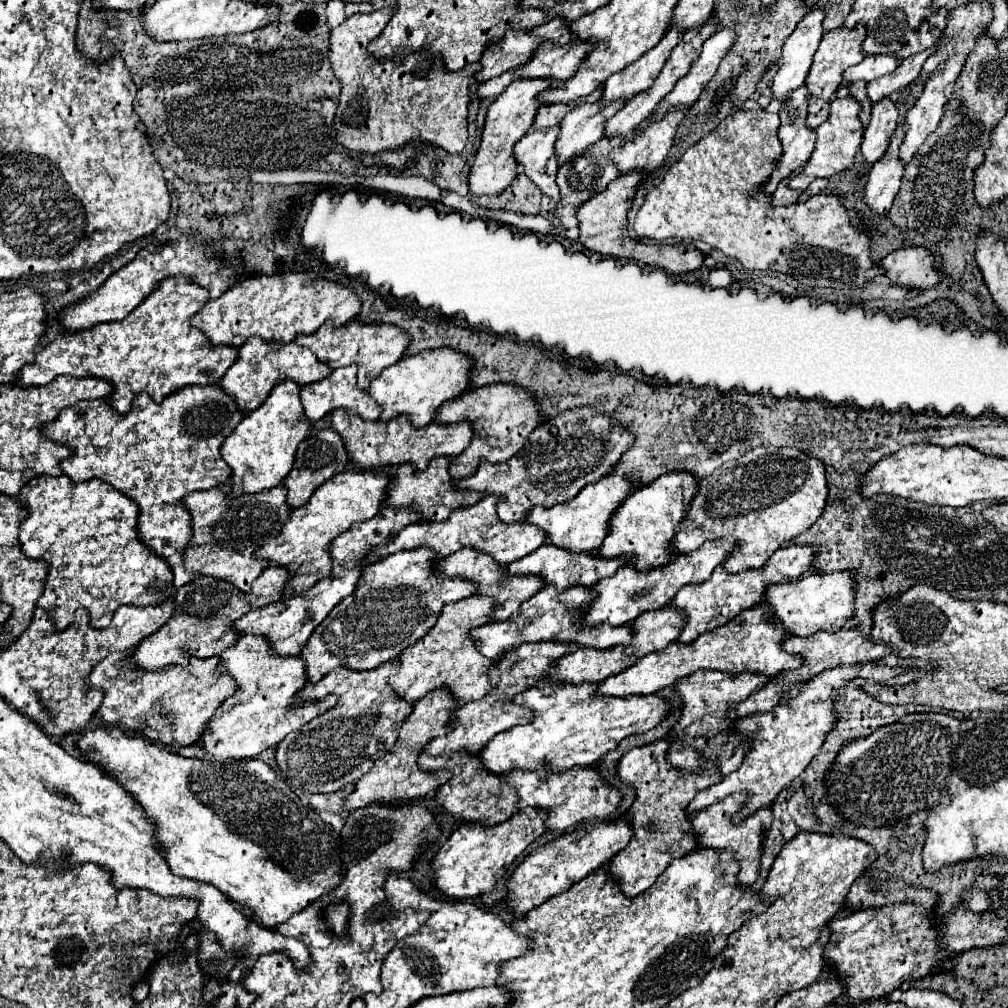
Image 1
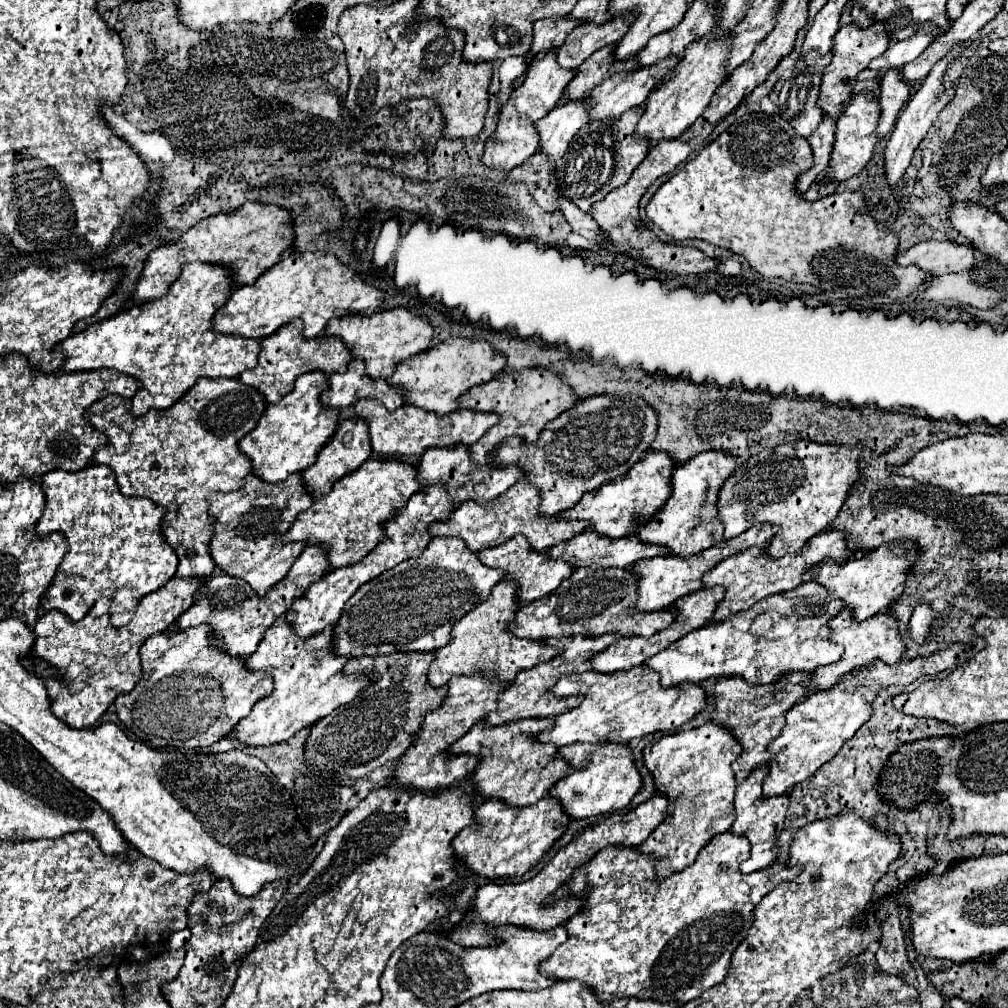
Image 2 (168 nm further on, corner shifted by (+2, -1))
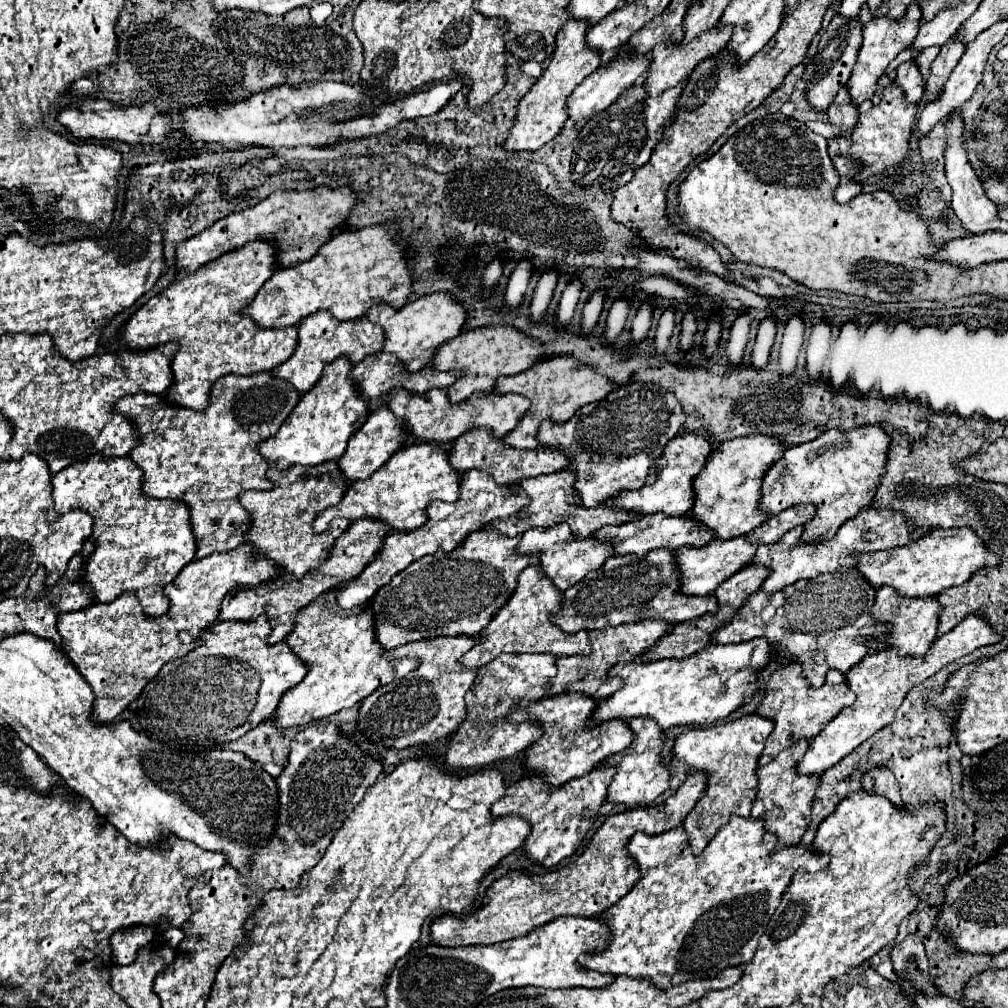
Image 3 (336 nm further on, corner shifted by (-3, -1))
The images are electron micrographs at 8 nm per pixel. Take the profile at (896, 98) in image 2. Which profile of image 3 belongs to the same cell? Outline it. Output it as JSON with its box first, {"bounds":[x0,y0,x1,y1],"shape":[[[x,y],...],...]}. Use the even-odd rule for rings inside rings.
{"bounds":[893,61,925,103],"shape":[[[915,61],[901,63],[899,69],[897,69],[897,77],[895,77],[893,83],[903,89],[905,103],[919,103],[921,101],[925,81],[923,81],[923,77],[921,77],[919,67],[915,65]]]}

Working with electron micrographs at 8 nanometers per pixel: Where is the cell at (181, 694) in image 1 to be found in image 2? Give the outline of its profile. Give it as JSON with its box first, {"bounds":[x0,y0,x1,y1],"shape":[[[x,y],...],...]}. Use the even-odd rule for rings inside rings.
{"bounds":[114,627,274,749],"shape":[[[212,627],[166,629],[150,637],[142,649],[144,677],[132,693],[120,695],[114,705],[120,721],[132,733],[156,749],[206,747],[232,731],[256,703],[274,689],[262,671],[248,671],[244,657],[232,657],[212,645]]]}

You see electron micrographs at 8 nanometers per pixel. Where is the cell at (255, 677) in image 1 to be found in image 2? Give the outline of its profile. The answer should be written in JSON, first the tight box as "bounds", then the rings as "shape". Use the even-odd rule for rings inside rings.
{"bounds":[230,619,370,745],"shape":[[[276,619],[266,631],[254,655],[246,657],[246,667],[252,671],[266,671],[274,677],[274,691],[260,699],[248,717],[244,717],[230,733],[244,745],[274,745],[290,739],[304,727],[330,715],[336,707],[350,703],[362,689],[368,687],[370,679],[366,675],[348,675],[344,665],[348,657],[334,653],[334,625],[312,635],[312,639],[300,639],[288,621]]]}

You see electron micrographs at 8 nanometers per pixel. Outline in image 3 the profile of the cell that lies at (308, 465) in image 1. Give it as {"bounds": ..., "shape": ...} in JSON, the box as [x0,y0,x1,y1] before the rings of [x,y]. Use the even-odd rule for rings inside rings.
{"bounds":[337,407,407,483],"shape":[[[379,407],[377,411],[369,413],[365,425],[351,435],[345,453],[337,459],[339,471],[343,473],[343,477],[353,483],[357,479],[367,479],[373,475],[373,471],[377,471],[405,441],[407,435],[401,435],[401,431],[397,431],[397,419],[393,419],[391,411],[385,411],[385,407]]]}

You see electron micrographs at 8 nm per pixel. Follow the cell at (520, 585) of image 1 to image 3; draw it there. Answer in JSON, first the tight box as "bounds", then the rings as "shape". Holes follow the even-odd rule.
{"bounds":[515,525,609,591],"shape":[[[565,525],[529,529],[523,533],[519,545],[515,547],[515,553],[517,555],[533,555],[533,553],[539,555],[541,573],[545,573],[545,577],[551,579],[559,591],[567,591],[577,581],[581,581],[589,571],[601,567],[601,563],[605,563],[605,559],[609,557],[609,547],[605,547],[605,543],[593,543],[593,539],[575,541],[571,537],[573,535],[571,535],[569,527],[565,527]]]}

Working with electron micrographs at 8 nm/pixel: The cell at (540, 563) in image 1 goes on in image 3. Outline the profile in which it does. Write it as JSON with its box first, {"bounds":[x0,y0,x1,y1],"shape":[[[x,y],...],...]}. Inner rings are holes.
{"bounds":[611,515,711,557],"shape":[[[647,515],[645,519],[637,519],[637,521],[629,521],[629,523],[619,525],[619,531],[611,539],[611,545],[613,545],[615,555],[643,557],[649,551],[655,551],[655,549],[661,549],[661,547],[675,551],[679,547],[693,547],[693,545],[701,547],[709,541],[711,541],[709,531],[705,531],[705,527],[697,527],[697,523],[689,523],[689,519],[685,519],[685,517],[665,519],[665,515]]]}

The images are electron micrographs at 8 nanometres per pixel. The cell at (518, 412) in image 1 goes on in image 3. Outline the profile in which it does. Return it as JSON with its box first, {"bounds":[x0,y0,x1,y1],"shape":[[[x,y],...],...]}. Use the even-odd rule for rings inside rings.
{"bounds":[493,357,615,449],"shape":[[[545,357],[523,373],[501,377],[497,379],[493,393],[519,393],[531,401],[529,411],[521,417],[517,427],[503,437],[503,443],[513,449],[535,449],[537,439],[533,439],[533,435],[537,435],[537,427],[541,425],[541,421],[551,419],[553,423],[565,423],[579,407],[605,399],[605,395],[613,389],[615,385],[609,379],[597,375],[591,367],[575,361],[573,357]]]}

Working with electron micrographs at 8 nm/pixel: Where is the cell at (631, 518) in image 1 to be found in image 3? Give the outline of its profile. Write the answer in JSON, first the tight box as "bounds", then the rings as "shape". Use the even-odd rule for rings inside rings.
{"bounds":[687,435,785,539],"shape":[[[765,435],[739,437],[715,447],[707,457],[701,475],[693,479],[695,499],[687,517],[705,525],[713,533],[713,539],[733,539],[749,533],[765,521],[765,515],[757,511],[757,499],[761,497],[761,475],[765,475],[771,461],[781,459],[783,449],[785,447],[781,447],[777,439],[769,439]]]}

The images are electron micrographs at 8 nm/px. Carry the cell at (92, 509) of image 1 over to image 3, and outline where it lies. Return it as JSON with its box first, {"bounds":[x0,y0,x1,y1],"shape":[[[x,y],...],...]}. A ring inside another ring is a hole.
{"bounds":[53,455,195,617],"shape":[[[101,455],[61,469],[53,477],[53,501],[57,515],[81,509],[93,517],[91,539],[95,549],[83,565],[83,583],[91,589],[97,599],[95,603],[111,603],[127,591],[139,599],[145,617],[161,617],[169,609],[163,587],[195,555],[195,539],[185,503],[141,495],[141,469],[129,457],[107,459]]]}

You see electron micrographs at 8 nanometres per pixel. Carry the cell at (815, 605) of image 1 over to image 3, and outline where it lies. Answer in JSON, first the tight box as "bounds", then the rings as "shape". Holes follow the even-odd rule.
{"bounds":[855,529,999,597],"shape":[[[935,529],[931,535],[923,535],[903,547],[893,547],[889,551],[861,553],[857,557],[855,569],[869,581],[871,587],[879,589],[883,585],[895,587],[899,597],[933,597],[939,591],[965,583],[977,569],[985,565],[997,565],[999,557],[993,555],[981,539],[969,531],[961,529]]]}

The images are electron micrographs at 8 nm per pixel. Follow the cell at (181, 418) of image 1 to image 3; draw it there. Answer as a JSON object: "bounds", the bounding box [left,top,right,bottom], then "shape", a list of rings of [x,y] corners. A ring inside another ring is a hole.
{"bounds":[113,373,299,561],"shape":[[[257,373],[251,377],[225,375],[215,381],[209,393],[209,407],[203,411],[193,411],[187,407],[169,407],[165,399],[149,393],[135,393],[121,397],[113,411],[131,418],[131,423],[139,429],[139,445],[131,449],[129,457],[139,469],[143,469],[141,491],[155,499],[179,499],[189,507],[191,531],[197,541],[195,561],[203,559],[215,551],[231,551],[243,543],[243,531],[249,529],[249,515],[237,501],[237,495],[247,489],[271,489],[273,483],[265,477],[267,463],[257,453],[257,443],[275,435],[285,417],[293,411],[299,401],[299,393],[285,383],[285,379],[273,379],[269,373]]]}

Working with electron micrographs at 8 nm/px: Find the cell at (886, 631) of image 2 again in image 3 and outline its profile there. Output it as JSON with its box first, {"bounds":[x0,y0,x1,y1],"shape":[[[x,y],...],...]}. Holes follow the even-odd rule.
{"bounds":[861,587,939,657],"shape":[[[881,587],[875,593],[875,603],[871,607],[871,617],[877,623],[883,623],[889,627],[889,633],[883,635],[881,639],[865,639],[861,637],[861,645],[865,645],[869,651],[881,651],[895,647],[899,657],[919,657],[923,655],[929,645],[935,639],[937,631],[937,613],[939,613],[939,603],[929,597],[929,599],[901,599],[891,587]]]}

